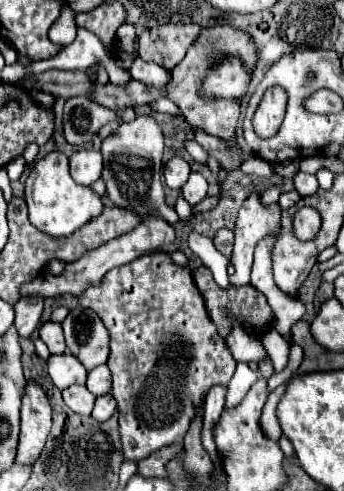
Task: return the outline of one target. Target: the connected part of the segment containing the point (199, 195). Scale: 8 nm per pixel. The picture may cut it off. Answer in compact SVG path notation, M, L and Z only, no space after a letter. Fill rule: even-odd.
M192 171L188 181L186 181L186 185L180 189L180 193L194 207L196 203L200 203L206 197L206 189L208 189L208 183L202 177L202 173L200 171Z

